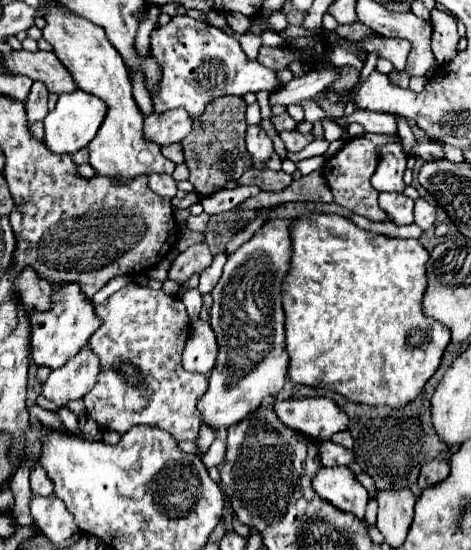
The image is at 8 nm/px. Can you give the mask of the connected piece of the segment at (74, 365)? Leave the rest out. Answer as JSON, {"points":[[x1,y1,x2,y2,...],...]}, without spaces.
{"points":[[84,348,84,352,78,352,66,366,50,372,42,386,42,394,58,406,66,406,70,400,80,400,88,390,92,390,98,372,98,356,90,348]]}

